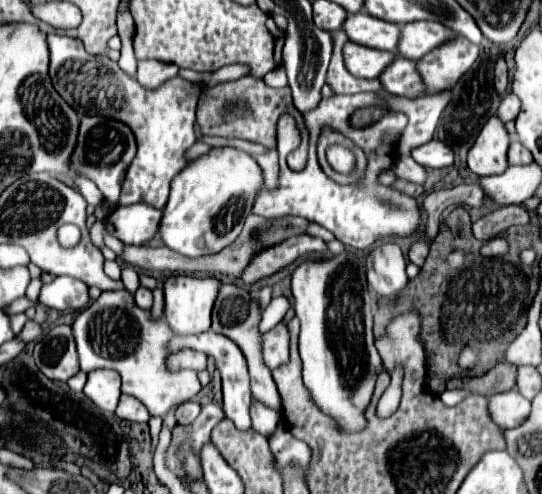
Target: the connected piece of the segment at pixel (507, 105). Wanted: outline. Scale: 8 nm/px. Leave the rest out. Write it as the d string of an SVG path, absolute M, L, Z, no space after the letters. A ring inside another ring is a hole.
M506 93L506 95L502 97L502 101L500 101L498 117L500 117L502 121L512 121L512 119L516 119L518 111L520 111L520 101L516 99L516 95Z

